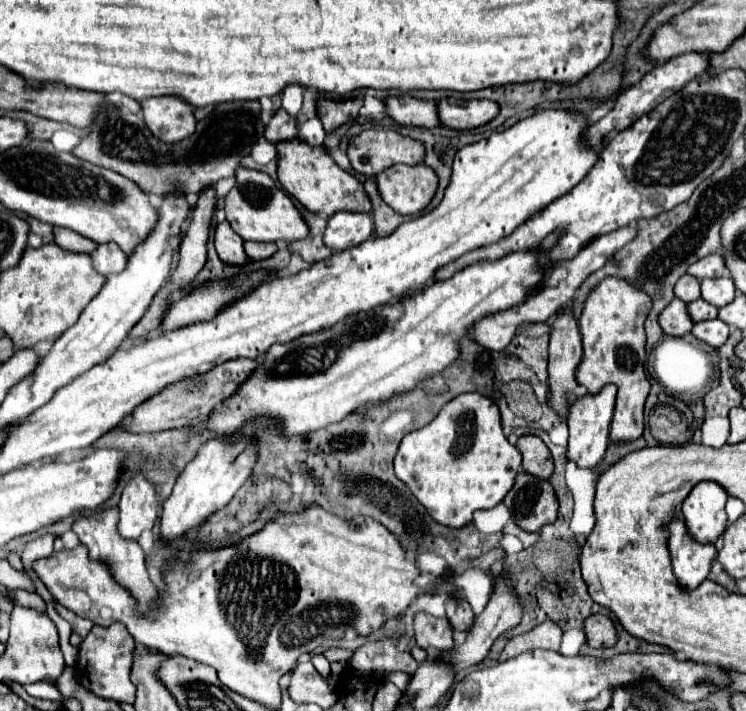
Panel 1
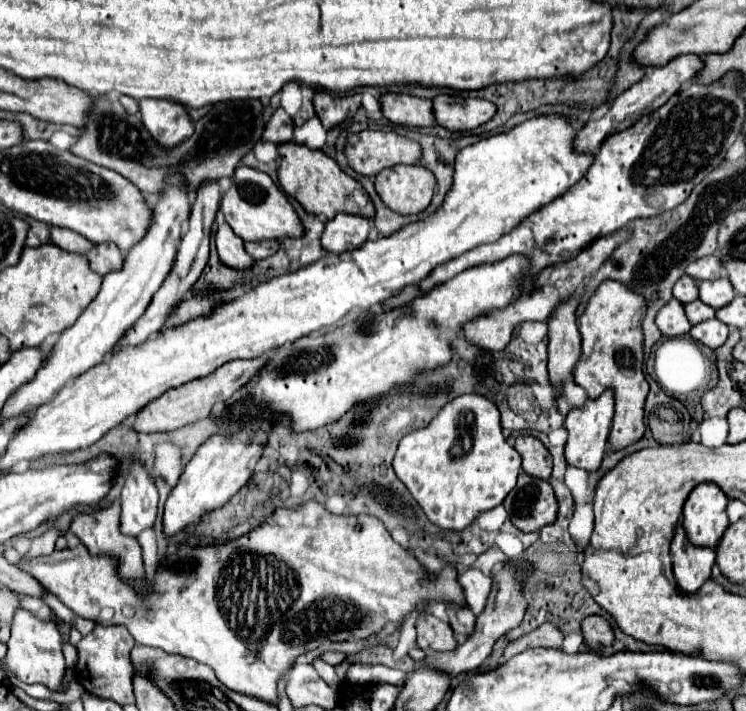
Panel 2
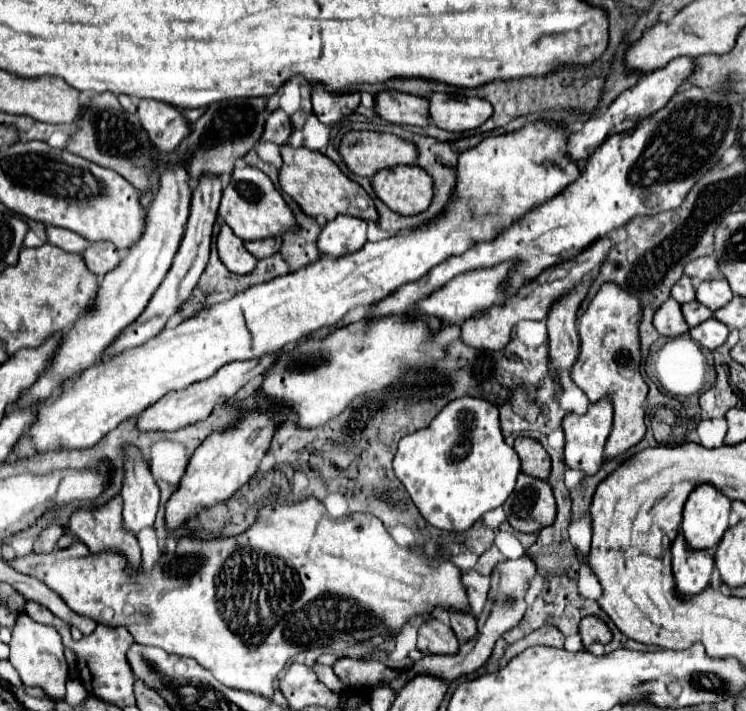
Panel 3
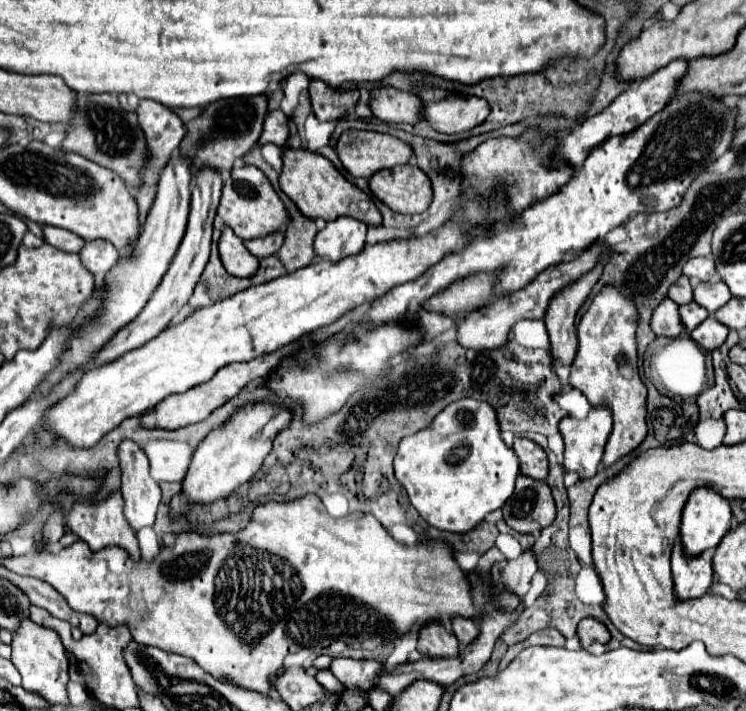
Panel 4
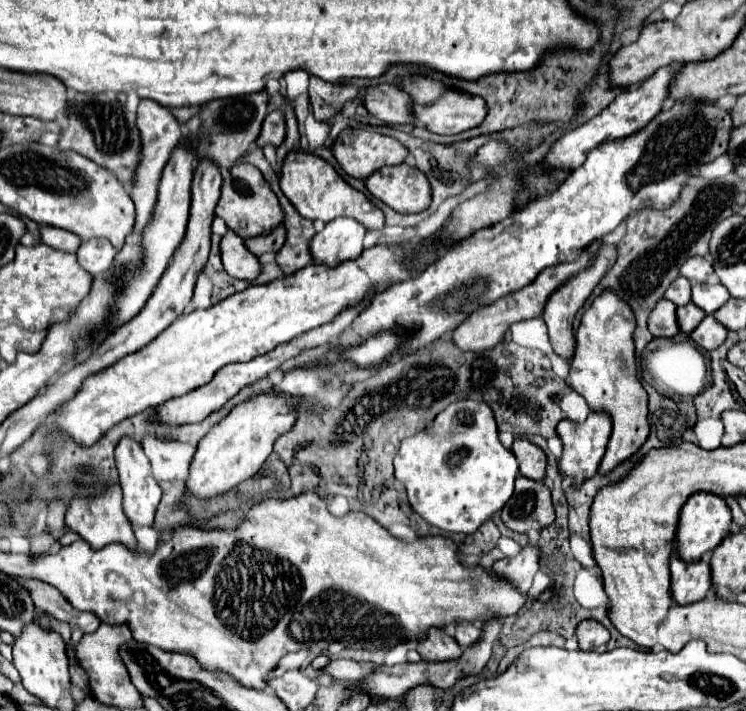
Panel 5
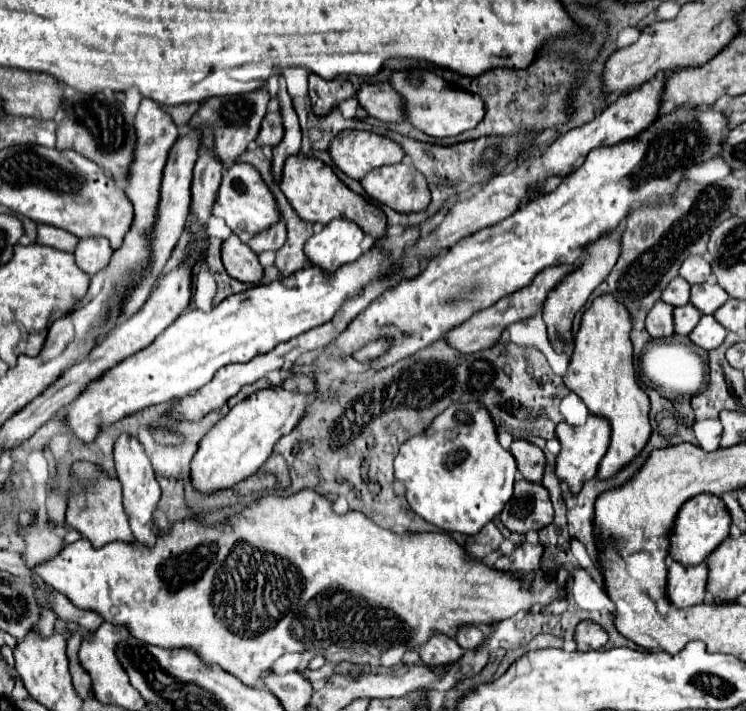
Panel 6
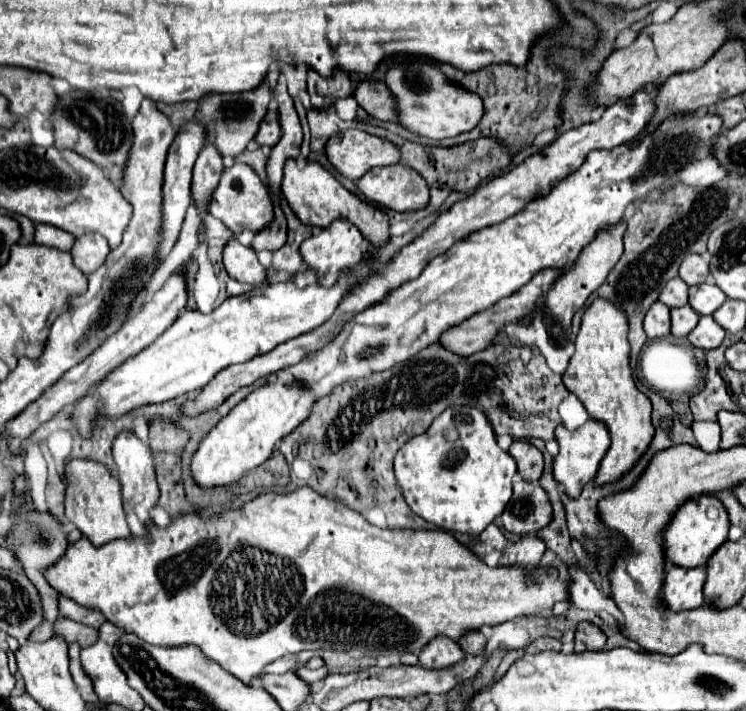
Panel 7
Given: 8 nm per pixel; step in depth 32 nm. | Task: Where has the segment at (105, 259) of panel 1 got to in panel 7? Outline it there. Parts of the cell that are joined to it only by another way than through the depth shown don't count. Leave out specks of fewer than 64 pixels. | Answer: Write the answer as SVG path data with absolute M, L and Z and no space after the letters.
M90 232L88 236L78 236L76 244L70 250L74 264L84 274L98 270L102 266L102 262L106 260L108 252L110 252L108 242L100 234L96 234L96 232Z

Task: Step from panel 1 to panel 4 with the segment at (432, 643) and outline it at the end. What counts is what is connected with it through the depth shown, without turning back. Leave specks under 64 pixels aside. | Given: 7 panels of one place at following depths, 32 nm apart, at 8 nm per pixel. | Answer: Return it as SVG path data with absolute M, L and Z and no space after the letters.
M428 624L420 632L418 652L426 658L454 658L460 654L460 644L444 624Z

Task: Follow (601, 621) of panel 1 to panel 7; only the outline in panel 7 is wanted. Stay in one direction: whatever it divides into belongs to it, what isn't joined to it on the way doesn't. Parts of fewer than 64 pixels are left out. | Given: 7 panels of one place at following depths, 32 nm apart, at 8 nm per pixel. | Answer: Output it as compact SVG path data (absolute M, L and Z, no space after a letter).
M584 622L584 624L578 624L578 630L576 630L576 638L574 638L574 650L576 652L586 652L586 650L602 650L606 644L606 634L590 624L590 622Z

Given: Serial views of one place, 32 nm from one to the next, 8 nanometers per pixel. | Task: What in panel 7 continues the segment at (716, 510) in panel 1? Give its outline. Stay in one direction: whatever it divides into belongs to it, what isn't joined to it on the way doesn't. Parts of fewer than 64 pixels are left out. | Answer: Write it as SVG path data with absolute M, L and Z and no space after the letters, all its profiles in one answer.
M698 496L694 500L684 502L668 522L668 528L662 532L664 540L664 558L680 568L696 568L704 566L708 558L726 542L730 520L722 506L722 502L714 496Z

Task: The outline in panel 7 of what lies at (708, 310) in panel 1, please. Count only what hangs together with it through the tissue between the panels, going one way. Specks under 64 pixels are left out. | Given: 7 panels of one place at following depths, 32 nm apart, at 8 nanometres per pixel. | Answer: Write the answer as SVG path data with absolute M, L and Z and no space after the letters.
M690 306L670 310L670 334L676 336L676 338L688 336L696 328L698 318L700 316L696 312L692 312Z

